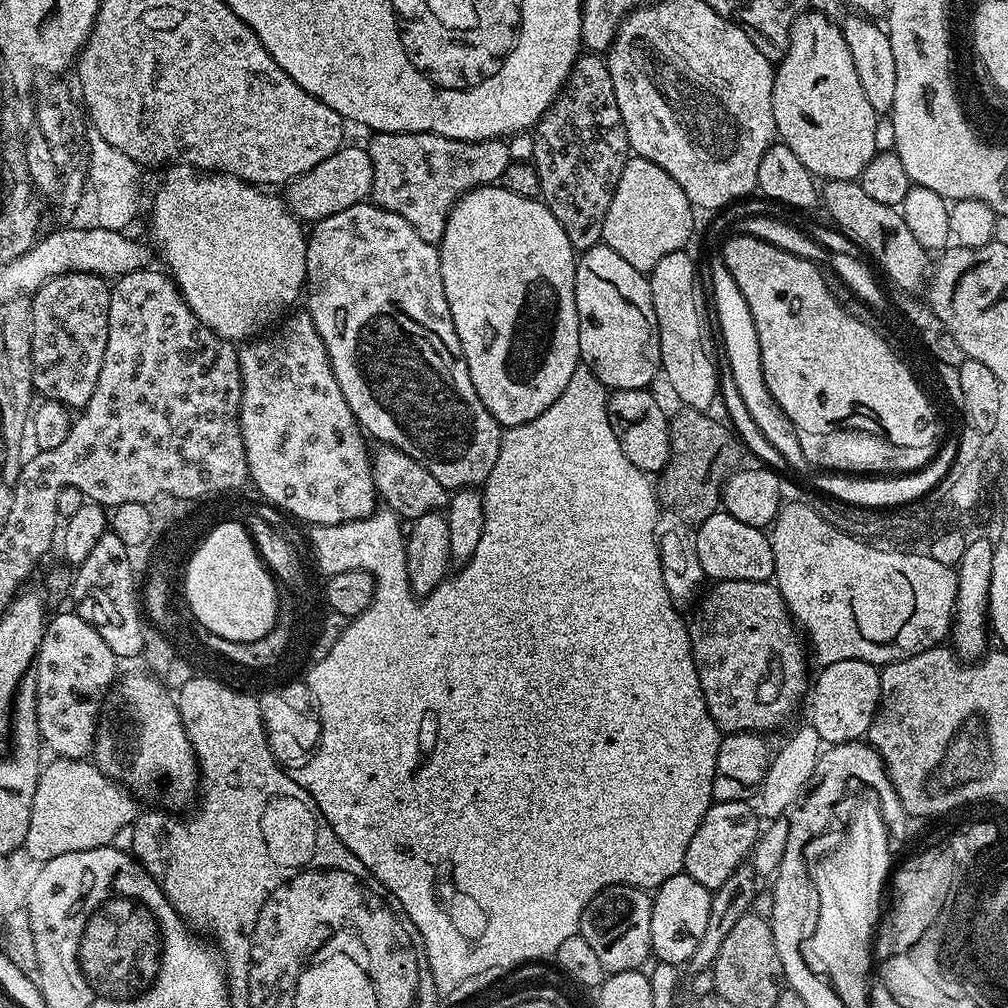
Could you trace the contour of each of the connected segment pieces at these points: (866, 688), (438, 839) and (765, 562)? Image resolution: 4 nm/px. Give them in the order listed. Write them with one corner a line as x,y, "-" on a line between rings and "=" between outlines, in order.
839,660
833,664
825,664
819,669
820,673
815,673
814,683
810,688
810,701
812,700
812,718
810,718
810,724
820,735
821,741
825,745
831,746
833,744
845,744
851,740
859,740
867,737
868,728
872,725
872,720
876,717
876,707
880,704
880,668
877,665
866,660
=
586,367
576,369
576,375
570,378
568,390
561,394
538,418
526,422
522,426
513,428
504,428
500,438
500,449
498,450
498,462
494,462
494,470
490,470
490,478
482,485
482,495
484,498
484,529
482,530
482,542
478,542
478,550
468,559
468,563
459,569
460,572
449,575
444,581
433,588
431,592
423,597
424,604
419,604
417,593
412,591
408,575
406,574
406,543
402,535
402,521
395,512
391,510
377,510
364,520
355,520
345,524
318,524
311,529
312,532
312,552
316,555
316,564
324,571
324,574
333,576
339,572
349,570
359,570
369,572
372,581
376,583
376,589
372,595
370,606
362,614
351,617
348,624
340,632
342,638
340,644
332,648
332,657
329,660
323,660
324,665
318,666
316,670
307,669
306,683
309,690
316,699
317,709
320,711
320,739
319,744
313,749
312,753
303,763
295,769
294,775
298,786
302,786
314,798
318,810
326,818
328,825
338,834
338,838
350,849
386,886
388,895
394,897
402,906
402,910
414,922
422,941
422,956
426,961
426,972
434,978
436,994
441,1001
464,1000
467,996
472,996
475,992
480,992
487,986
488,980
480,976
483,972
492,972
495,968
512,968
515,964
524,964
527,960
544,960
555,957
558,946
566,942
566,938
577,935
580,930
580,919
582,910
603,888
609,888
615,884
625,884
635,888
645,890
655,890
660,887
666,878
674,878
684,867
686,858
686,846
690,838
694,838
694,830
702,822
702,818
712,807
714,801
712,798
712,787
714,786
714,766
718,762
718,750
722,733
720,728
710,718
710,710
706,710
704,701
704,691
698,682
698,670
694,666
692,657
692,647
688,637
688,624
682,617
681,609
671,604
670,594
667,593
666,584
663,582
663,566
661,564
660,550
657,546
657,525
662,516
662,505
656,495
656,489
649,473
640,472
626,454
622,454
622,446
616,441
614,430
610,426
608,417
608,397
609,393
602,390
600,379
593,376
592,371
=
721,510
710,514
710,518
706,518
706,522
695,529
694,541
698,560
709,581
773,579
774,554
771,539
761,529
746,526
746,522
738,522
738,518
728,512

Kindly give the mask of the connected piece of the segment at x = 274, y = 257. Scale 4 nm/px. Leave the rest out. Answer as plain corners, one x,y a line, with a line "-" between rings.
172,166
165,172
167,173
163,176
154,194
150,212
150,236
153,240
151,243
154,248
154,243
156,243
156,248
160,251
161,258
164,259
163,267
176,283
176,287
180,289
180,293
184,295
184,301
190,306
190,310
211,332
216,332
223,340
229,342
237,342
236,340
244,342
255,337
257,333
264,330
259,330
259,328
266,327
276,315
279,317
281,313
288,310
283,310
283,308
290,307
299,296
301,299
302,289
306,284
304,275
306,274
306,246
308,245
305,229
300,229
303,228
301,221
293,216
287,203
282,202
281,197
279,200
278,197
268,193
271,191
254,184
246,184
236,176
203,174
184,166

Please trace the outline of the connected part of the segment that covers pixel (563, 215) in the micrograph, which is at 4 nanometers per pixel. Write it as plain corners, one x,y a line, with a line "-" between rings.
581,54
577,56
576,64
572,67
572,73
568,76
568,81
560,89
560,95
556,97
555,102
545,110
543,118
536,123
534,135
536,137
532,140
532,157
530,157
530,160
540,178
540,196
544,201
544,205
550,210
550,214
554,214
554,218
558,218
562,230
566,230
566,238
570,238
573,249
577,253
585,252
586,249
592,248
604,239
602,222
606,222
606,210
610,210
610,198
614,198
616,187
618,186
618,178
622,178
622,170
630,158
630,145
626,138
626,126
622,122
622,114
618,110
618,98
614,98
614,82
610,78
608,62
603,55

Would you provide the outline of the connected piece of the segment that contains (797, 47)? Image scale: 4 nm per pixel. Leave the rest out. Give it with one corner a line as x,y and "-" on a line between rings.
805,10
797,16
792,23
792,33
790,34
790,42
788,49
782,59
775,65
774,71
774,90
772,91
772,101
774,102
774,122
776,123
776,134
779,139
790,148
798,156
802,165
806,166
812,175
821,181
826,180
856,180
861,170
866,166
866,162
870,162
870,158
876,155
877,151
874,146
874,132
878,119
878,114
870,106
870,102
866,99
866,93
862,90
862,82
858,82
858,70
854,70
854,58
850,58
850,46
846,44
846,38
841,32
839,23
831,24
826,17
820,12
812,12
813,10

